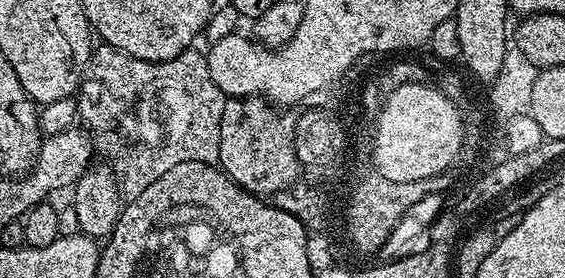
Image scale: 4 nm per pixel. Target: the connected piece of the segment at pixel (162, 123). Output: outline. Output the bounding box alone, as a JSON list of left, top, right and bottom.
[78,43,226,198]

